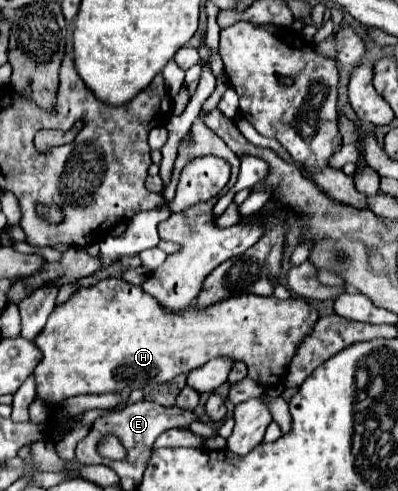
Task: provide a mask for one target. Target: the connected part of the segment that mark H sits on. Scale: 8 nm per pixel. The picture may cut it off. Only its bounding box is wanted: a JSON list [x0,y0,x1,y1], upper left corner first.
[33,278,317,404]

